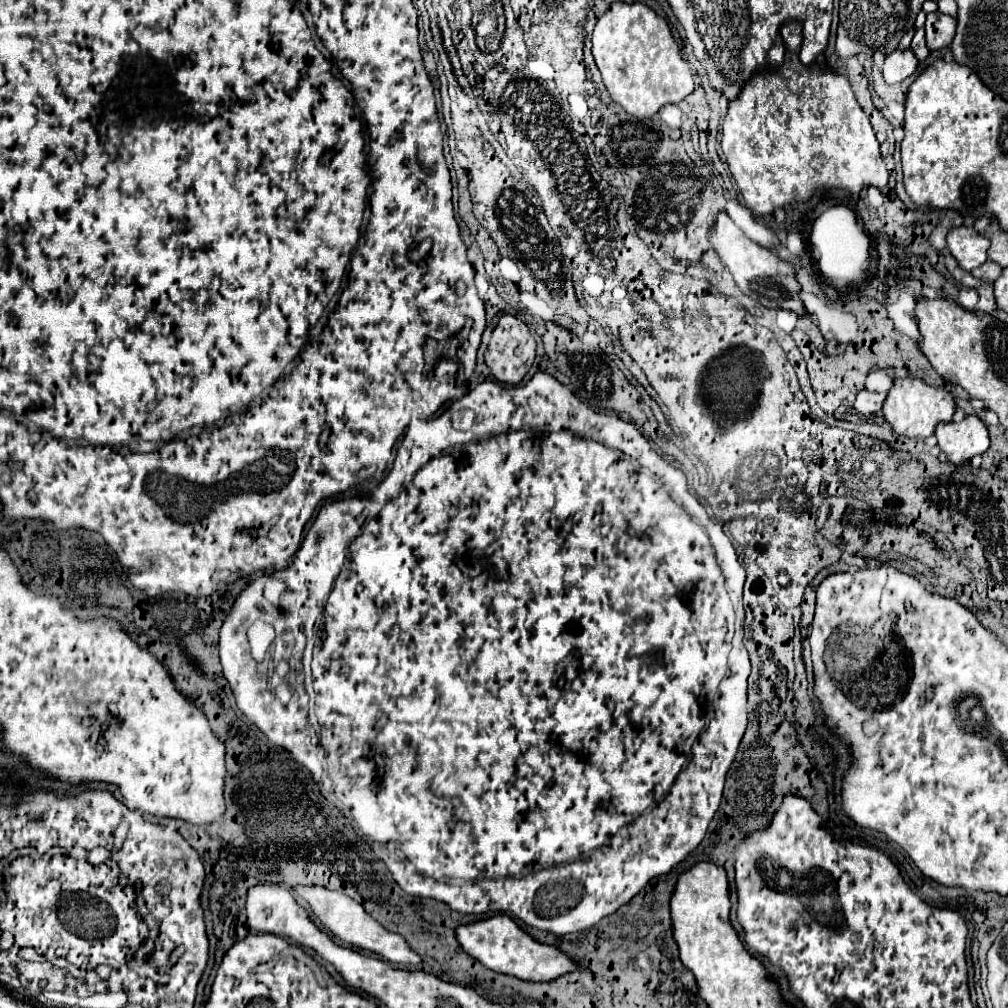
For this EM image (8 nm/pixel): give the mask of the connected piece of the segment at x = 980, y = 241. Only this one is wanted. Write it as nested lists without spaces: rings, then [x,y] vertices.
[[[959,226],[947,234],[947,248],[963,270],[973,270],[987,260],[989,240],[971,226]]]

